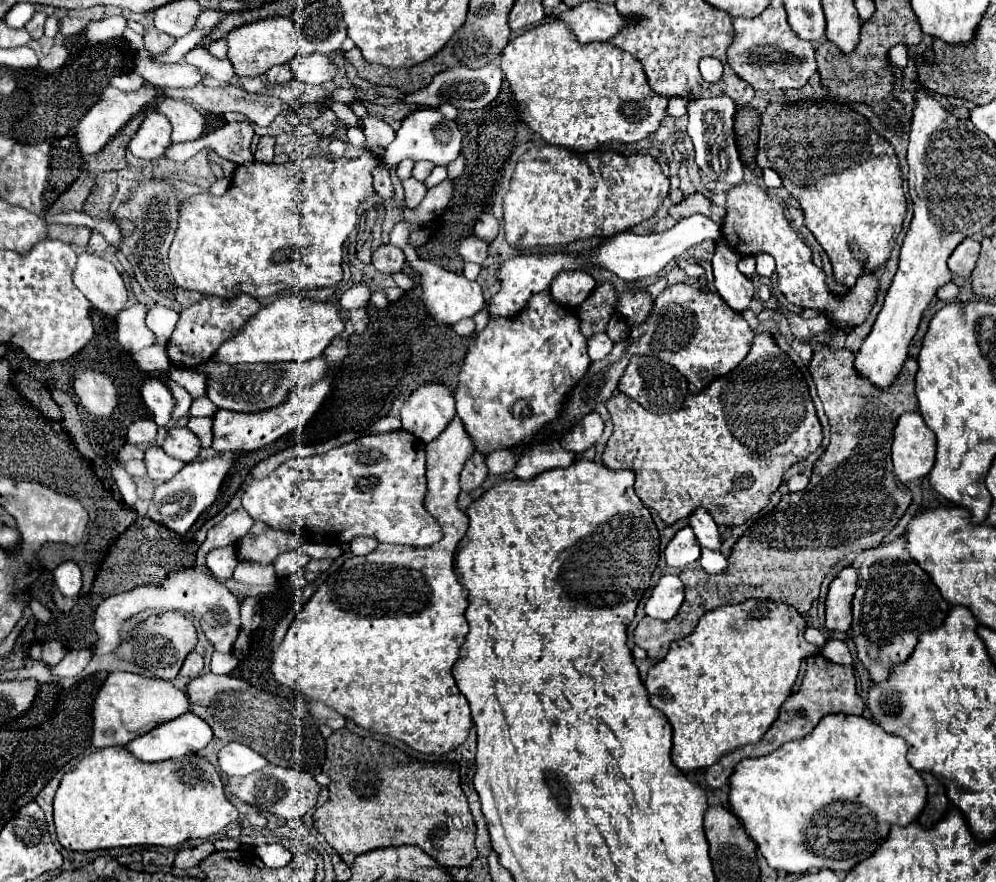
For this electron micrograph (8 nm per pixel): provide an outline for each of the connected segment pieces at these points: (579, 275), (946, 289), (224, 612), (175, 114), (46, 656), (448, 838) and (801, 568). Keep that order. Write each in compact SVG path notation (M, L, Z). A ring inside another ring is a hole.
M571 272L571 274L559 274L557 278L553 278L551 284L551 294L553 300L559 306L567 306L567 308L575 308L581 302L585 302L585 298L589 298L589 294L595 290L597 282L591 274L587 272Z
M949 282L949 284L945 284L943 288L939 288L939 292L937 292L937 298L939 298L939 300L943 300L943 302L951 302L951 300L955 300L957 292L959 292L957 284Z
M195 560L193 568L173 572L159 584L143 584L133 588L131 592L123 592L117 596L111 596L103 600L97 608L95 616L95 632L99 636L93 654L109 654L119 644L119 632L121 626L135 614L143 610L181 610L197 620L201 620L201 628L205 636L213 642L215 650L219 652L231 652L233 642L237 640L241 622L239 622L239 600L229 592L225 584L221 584L217 578L213 578L205 566L205 560Z
M165 100L159 104L157 110L165 114L173 124L173 134L171 134L173 142L197 140L201 136L205 118L191 104L179 100Z
M45 642L43 644L43 662L45 664L49 664L49 666L57 666L59 664L59 660L65 656L65 648L63 648L63 644L61 642Z
M341 728L341 730L335 730L329 738L327 738L327 760L323 764L323 772L331 778L331 784L329 784L329 802L323 804L323 808L315 810L313 814L313 820L315 820L315 828L319 830L319 834L325 836L325 840L333 846L333 850L341 856L341 860L351 866L353 864L353 858L359 856L359 854L365 854L365 852L371 852L371 850L377 850L377 848L387 848L387 846L403 846L403 844L413 844L413 846L419 846L423 852L427 852L431 858L435 858L441 866L469 866L475 858L477 858L477 848L475 848L475 820L469 812L469 806L467 806L467 798L461 790L461 784L459 784L459 766L453 764L453 762L417 762L413 760L411 756L407 756L405 752L401 752L397 746L391 746L391 744L383 744L375 738L361 738L353 732L349 732L347 728Z
M815 348L809 372L831 424L831 440L825 454L815 462L807 488L783 496L769 514L759 518L755 526L733 544L725 572L707 574L695 564L679 574L685 584L685 602L677 616L667 622L645 616L635 628L635 644L643 648L651 660L663 660L673 640L691 634L705 612L725 604L739 604L747 598L767 598L787 602L801 610L801 614L807 614L831 566L847 554L879 546L911 506L911 490L905 486L903 492L893 474L891 442L897 418L903 412L917 410L917 360L909 358L893 386L885 392L855 374L853 354L843 348ZM777 546L803 548L779 550Z

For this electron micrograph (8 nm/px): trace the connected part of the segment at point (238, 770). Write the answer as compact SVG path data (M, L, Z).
M229 742L219 750L219 768L227 776L247 776L265 768L267 764L269 762L261 754L239 742Z

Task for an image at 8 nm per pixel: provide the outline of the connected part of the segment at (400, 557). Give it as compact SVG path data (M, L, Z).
M455 416L451 420L451 424L439 434L437 440L429 442L425 446L425 452L427 452L427 494L425 494L425 508L429 510L429 514L437 520L437 524L441 526L441 532L443 532L443 538L439 542L435 542L433 546L425 546L425 548L411 548L411 546L389 546L389 544L379 544L377 550L373 550L371 554L367 556L359 556L359 558L347 558L345 564L335 572L331 574L319 588L317 592L311 596L311 600L303 606L303 610L295 616L295 620L291 622L281 646L275 648L273 652L273 664L271 664L271 672L273 672L273 678L283 684L283 686L289 686L293 688L295 692L307 696L309 700L315 700L315 702L323 702L327 704L329 708L337 710L341 716L353 720L357 726L361 728L367 728L367 730L373 730L373 732L379 732L379 734L387 734L387 736L393 736L393 738L399 738L403 740L405 744L409 744L411 748L423 752L423 754L447 754L451 750L455 750L457 746L461 746L465 740L467 740L467 734L469 734L469 728L471 728L471 710L469 710L469 704L465 700L465 696L459 692L459 688L455 686L455 680L453 680L453 664L457 662L459 658L459 648L461 644L465 642L465 634L469 630L467 626L467 620L465 620L465 608L467 608L467 590L459 584L457 580L457 574L455 574L455 568L453 568L453 556L455 556L455 548L459 544L459 540L465 536L467 532L467 524L469 524L469 518L465 512L459 510L457 506L457 496L461 492L459 488L459 472L463 468L463 464L471 458L471 454L475 452L475 444L473 440L469 438L469 434L465 432L459 416Z

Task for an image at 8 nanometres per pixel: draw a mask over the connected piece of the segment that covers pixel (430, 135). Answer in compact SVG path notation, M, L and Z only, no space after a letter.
M437 108L417 110L401 122L395 140L387 146L385 164L387 168L391 168L399 164L403 158L411 158L411 160L431 160L439 166L449 166L461 152L461 138L463 136L459 132L459 126L453 120L447 120Z

